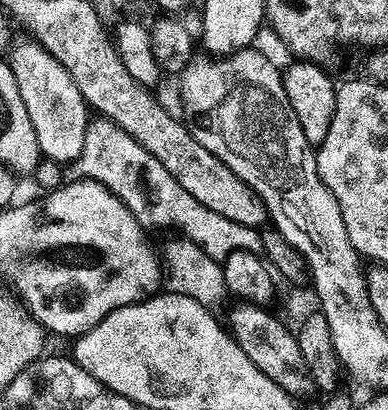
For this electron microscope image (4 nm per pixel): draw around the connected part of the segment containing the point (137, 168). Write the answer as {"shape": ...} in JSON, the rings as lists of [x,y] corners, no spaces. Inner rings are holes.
{"shape":[[[97,117],[85,130],[83,153],[79,153],[77,162],[72,164],[74,176],[101,183],[119,202],[135,216],[142,228],[174,227],[192,243],[197,243],[211,258],[223,261],[233,251],[261,251],[260,230],[247,225],[239,225],[239,221],[227,221],[227,217],[207,209],[139,141],[135,141],[123,129],[119,129],[110,119]]]}

